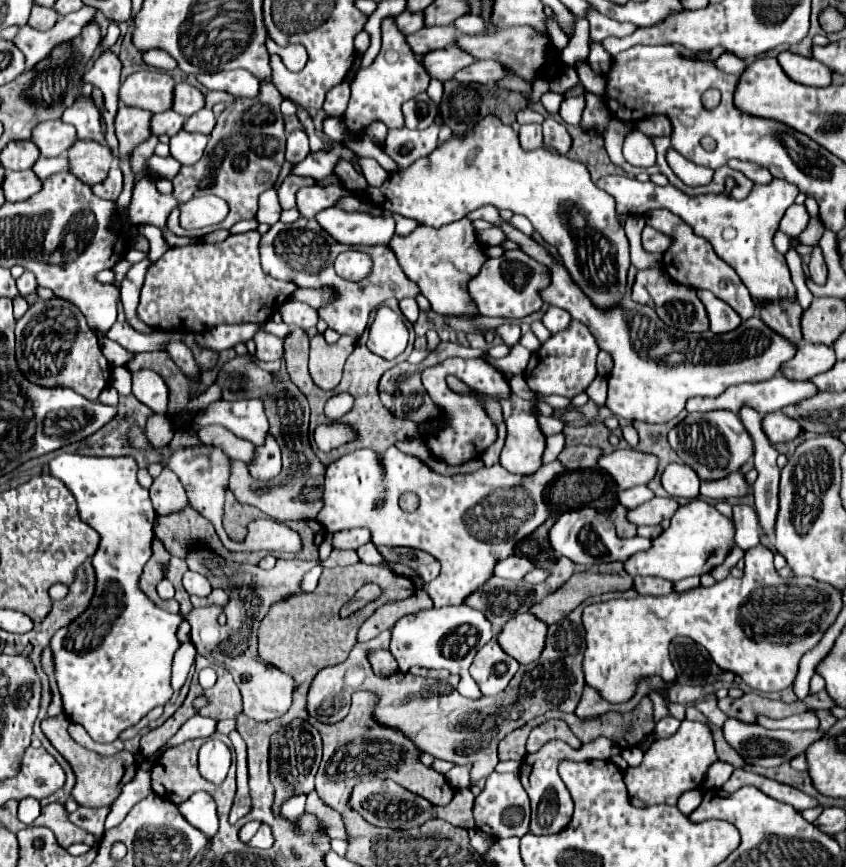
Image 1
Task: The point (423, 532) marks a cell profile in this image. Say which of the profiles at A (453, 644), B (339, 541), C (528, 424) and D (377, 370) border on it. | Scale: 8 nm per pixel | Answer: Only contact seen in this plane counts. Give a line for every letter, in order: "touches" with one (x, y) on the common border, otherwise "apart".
A: touches (448, 604)
B: touches (357, 527)
C: touches (517, 473)
D: touches (373, 448)

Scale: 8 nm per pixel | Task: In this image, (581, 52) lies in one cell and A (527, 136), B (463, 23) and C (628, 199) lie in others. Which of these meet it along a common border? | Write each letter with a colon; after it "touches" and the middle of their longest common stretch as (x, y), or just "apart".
A: apart
B: apart
C: apart

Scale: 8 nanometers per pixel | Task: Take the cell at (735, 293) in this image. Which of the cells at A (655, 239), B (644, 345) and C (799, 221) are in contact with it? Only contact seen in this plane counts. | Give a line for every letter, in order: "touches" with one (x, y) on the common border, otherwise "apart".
A: touches (665, 234)
B: touches (749, 317)
C: apart

